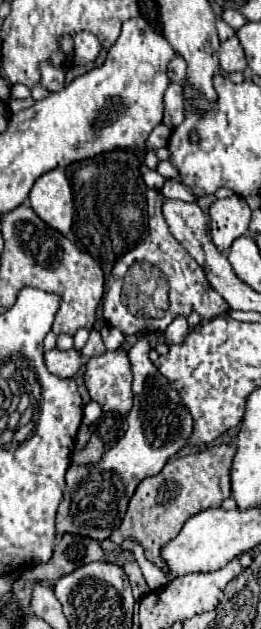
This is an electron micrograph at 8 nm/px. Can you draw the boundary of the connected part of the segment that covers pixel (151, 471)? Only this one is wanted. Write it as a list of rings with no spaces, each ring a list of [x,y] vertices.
[[[148,330],[142,332],[142,338],[128,352],[134,374],[134,406],[128,414],[126,436],[114,448],[104,452],[98,464],[68,468],[64,498],[56,514],[58,538],[64,534],[78,534],[98,542],[106,540],[120,526],[138,484],[144,478],[156,476],[166,460],[186,444],[188,434],[192,434],[192,418],[188,410],[184,410],[180,396],[168,386],[168,382],[164,382],[164,378],[160,378],[160,374],[156,374],[154,364],[148,360],[148,336]]]

